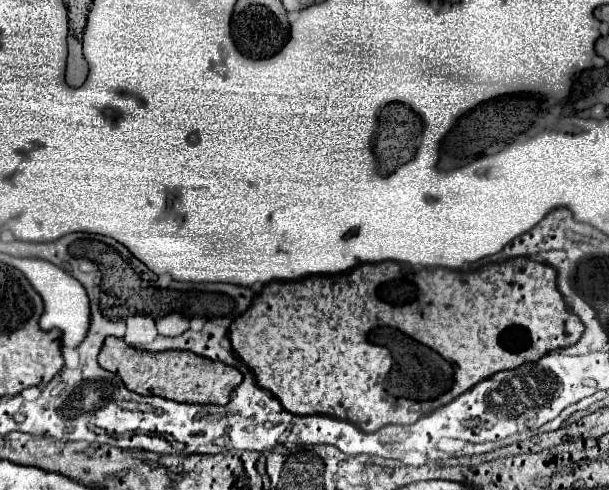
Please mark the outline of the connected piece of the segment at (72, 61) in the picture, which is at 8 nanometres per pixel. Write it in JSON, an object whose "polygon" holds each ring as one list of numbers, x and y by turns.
{"polygon":[[69,52,67,56,67,72,65,72,65,80,69,86,81,86,87,78,87,62,83,58,81,52]]}

